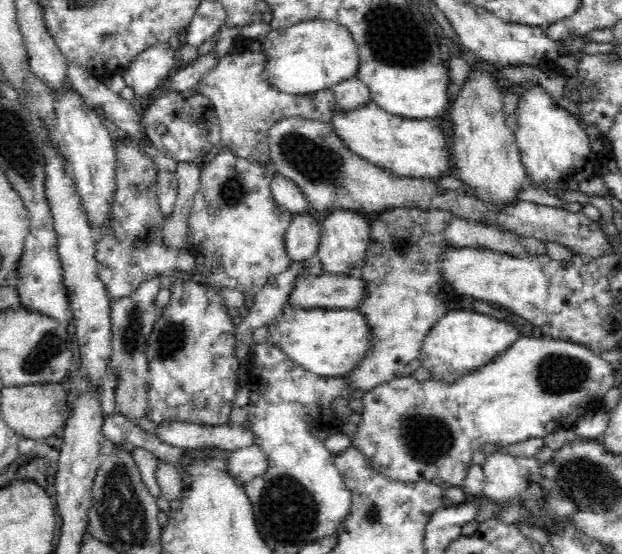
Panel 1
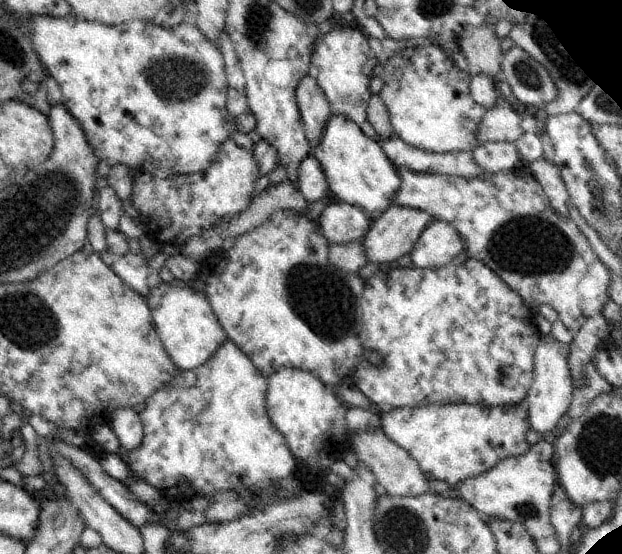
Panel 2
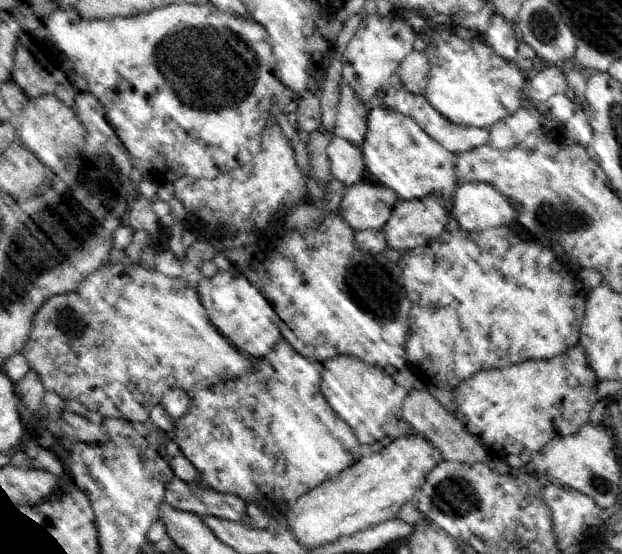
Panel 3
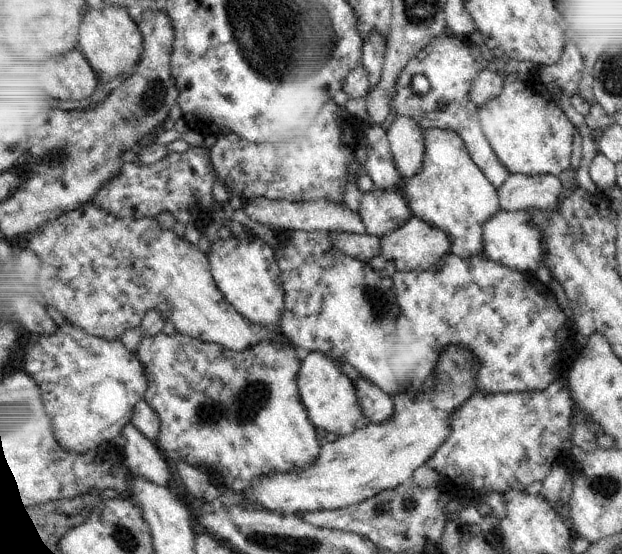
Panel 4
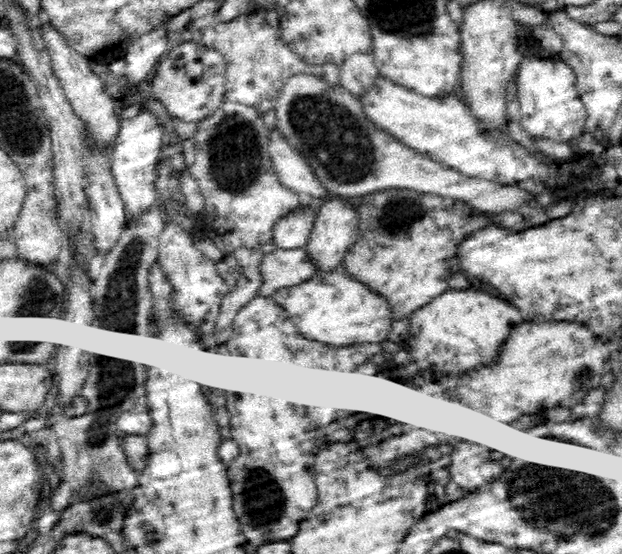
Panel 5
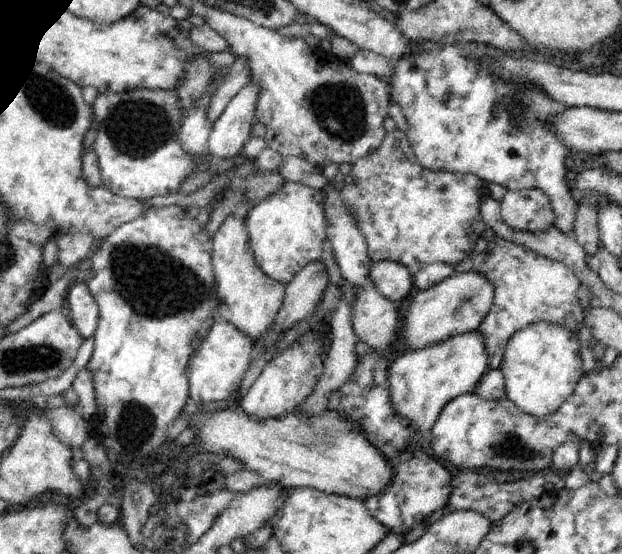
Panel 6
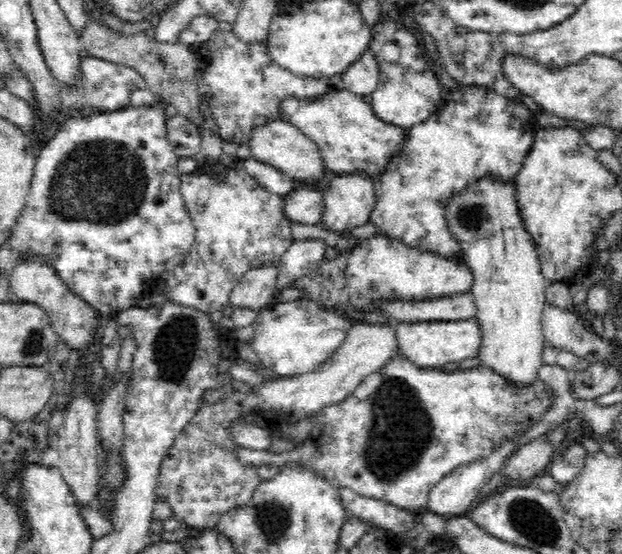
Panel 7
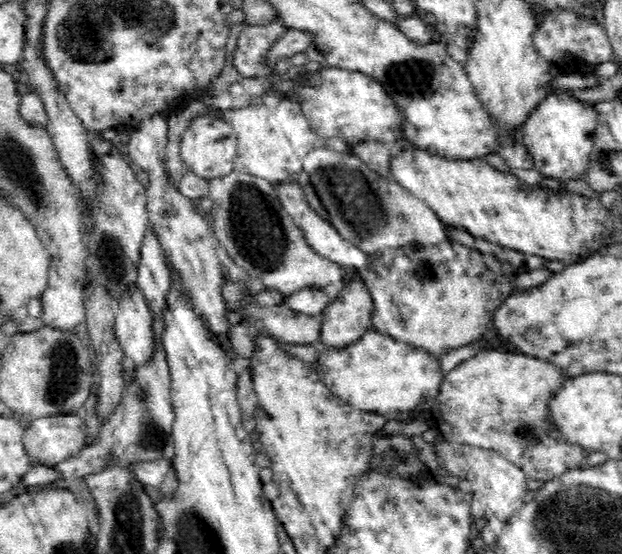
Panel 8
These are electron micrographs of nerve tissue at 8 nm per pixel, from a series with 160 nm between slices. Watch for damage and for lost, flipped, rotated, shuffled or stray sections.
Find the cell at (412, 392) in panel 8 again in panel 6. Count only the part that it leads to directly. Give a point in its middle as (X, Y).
(286, 230)

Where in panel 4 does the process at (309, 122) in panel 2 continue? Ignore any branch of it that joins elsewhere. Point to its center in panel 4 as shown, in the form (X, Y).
(404, 138)

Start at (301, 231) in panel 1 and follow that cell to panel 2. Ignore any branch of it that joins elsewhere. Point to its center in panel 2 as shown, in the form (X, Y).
(343, 222)

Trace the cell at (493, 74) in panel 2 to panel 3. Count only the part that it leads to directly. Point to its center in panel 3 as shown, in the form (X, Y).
(506, 0)

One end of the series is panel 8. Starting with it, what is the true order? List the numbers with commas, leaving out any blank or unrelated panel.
8, 5, 1, 6, 7, 4, 3, 2

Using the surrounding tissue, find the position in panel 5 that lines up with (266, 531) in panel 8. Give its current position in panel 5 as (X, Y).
(231, 492)

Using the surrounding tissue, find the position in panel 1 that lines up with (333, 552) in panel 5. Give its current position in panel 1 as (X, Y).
(361, 551)

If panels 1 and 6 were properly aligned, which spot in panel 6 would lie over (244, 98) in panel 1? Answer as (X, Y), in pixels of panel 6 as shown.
(528, 288)

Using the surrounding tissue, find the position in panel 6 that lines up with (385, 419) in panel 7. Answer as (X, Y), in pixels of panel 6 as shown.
(178, 270)

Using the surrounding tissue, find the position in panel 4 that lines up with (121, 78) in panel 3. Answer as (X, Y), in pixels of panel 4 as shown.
(193, 15)

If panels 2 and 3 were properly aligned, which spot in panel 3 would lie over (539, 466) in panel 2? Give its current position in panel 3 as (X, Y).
(594, 427)

